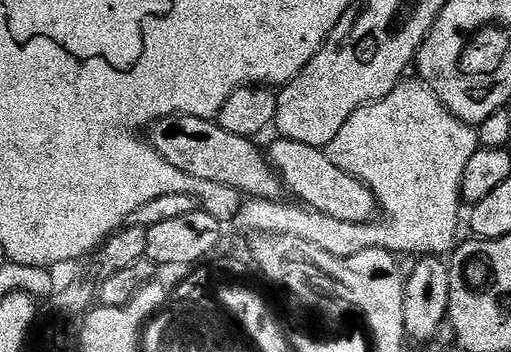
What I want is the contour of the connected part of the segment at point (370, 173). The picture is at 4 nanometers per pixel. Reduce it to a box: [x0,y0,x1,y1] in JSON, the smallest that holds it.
[235,79,479,260]

